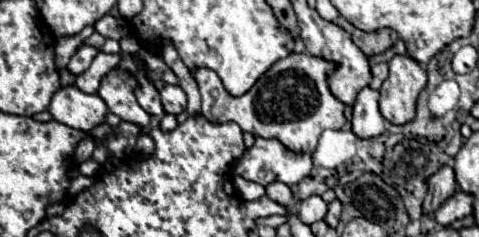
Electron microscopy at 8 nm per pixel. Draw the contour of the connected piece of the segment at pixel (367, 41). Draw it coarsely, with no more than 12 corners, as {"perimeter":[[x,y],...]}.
{"perimeter":[[339,17],[339,25],[367,55],[393,47],[399,35],[393,29],[365,33]]}

